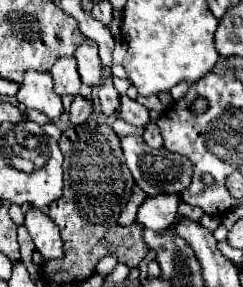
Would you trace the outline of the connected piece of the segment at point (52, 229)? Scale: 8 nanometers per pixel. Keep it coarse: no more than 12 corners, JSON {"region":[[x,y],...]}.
{"region":[[36,207],[26,229],[44,261],[62,257],[60,229]]}

